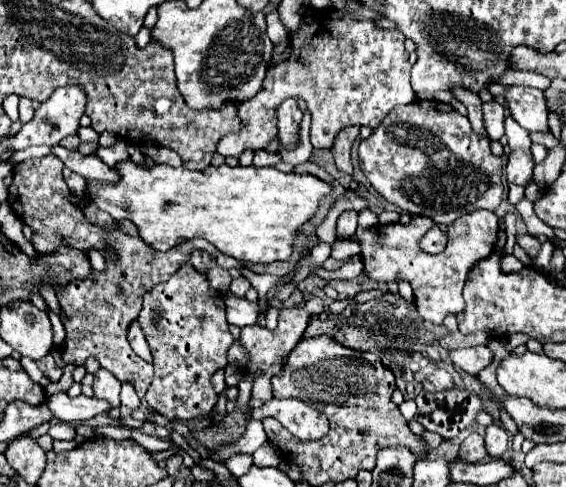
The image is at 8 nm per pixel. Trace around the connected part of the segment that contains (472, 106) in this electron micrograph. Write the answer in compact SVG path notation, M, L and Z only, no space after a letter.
M455 89L453 93L457 97L457 101L461 101L467 107L467 117L473 125L473 129L481 135L485 135L485 127L483 127L483 113L481 113L481 99L477 97L477 93L471 93L469 89Z

